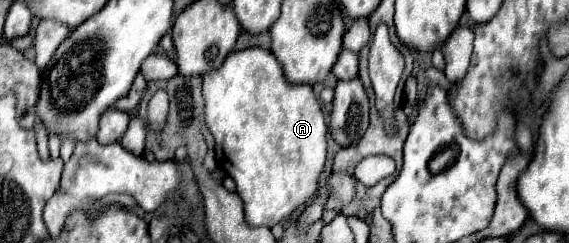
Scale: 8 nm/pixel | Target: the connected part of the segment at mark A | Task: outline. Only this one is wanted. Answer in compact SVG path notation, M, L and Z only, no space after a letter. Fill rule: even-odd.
M260 47L230 53L220 69L202 75L206 121L216 141L218 167L234 179L252 227L274 227L288 219L316 193L316 183L326 161L326 123L320 101L310 85L288 85L276 57Z

